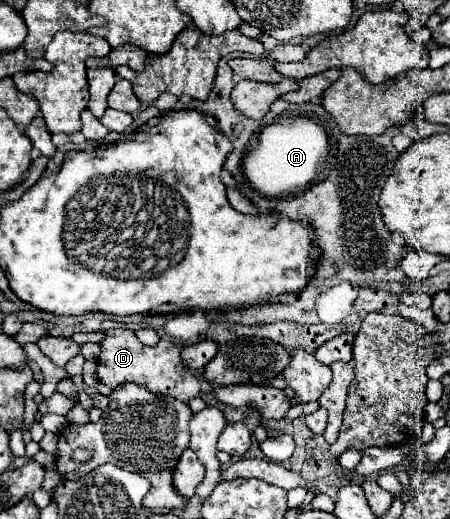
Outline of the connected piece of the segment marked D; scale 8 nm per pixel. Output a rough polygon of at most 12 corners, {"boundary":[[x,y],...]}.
{"boundary":[[130,329],[106,331],[98,379],[138,383],[184,403],[200,381],[180,349],[140,343]]}

